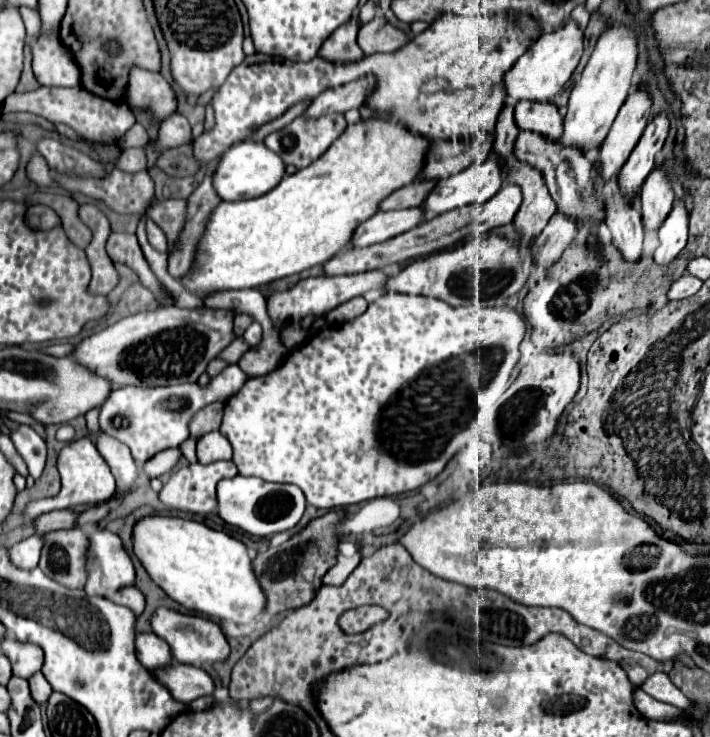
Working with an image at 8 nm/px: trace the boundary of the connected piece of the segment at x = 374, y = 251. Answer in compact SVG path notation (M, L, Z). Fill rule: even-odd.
M506 184L502 186L500 194L496 194L496 198L488 200L486 204L472 204L472 206L462 206L456 208L452 212L444 212L440 214L440 218L432 218L422 222L420 226L392 238L392 240L384 240L380 244L372 244L372 246L356 246L356 248L346 248L344 252L336 254L334 258L330 258L324 264L324 274L326 276L338 276L338 274L358 274L358 272L368 272L368 270L378 270L402 260L410 260L410 258L418 258L418 256L428 256L432 252L440 252L448 246L454 246L456 242L464 240L470 234L486 234L492 228L504 226L508 222L514 220L518 208L522 204L522 190L516 184Z

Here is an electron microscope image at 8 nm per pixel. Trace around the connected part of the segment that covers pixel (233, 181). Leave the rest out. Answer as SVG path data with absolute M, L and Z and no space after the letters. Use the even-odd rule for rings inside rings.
M244 140L240 144L230 146L224 154L222 160L216 168L214 174L214 188L222 200L246 200L246 198L256 198L260 194L266 194L268 190L276 188L286 172L284 162L280 156L264 146L264 142L252 142Z

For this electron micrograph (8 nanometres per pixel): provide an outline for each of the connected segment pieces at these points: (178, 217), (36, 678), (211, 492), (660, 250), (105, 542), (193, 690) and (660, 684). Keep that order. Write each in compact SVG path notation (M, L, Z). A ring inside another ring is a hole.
M164 200L154 202L154 206L150 206L146 212L146 216L150 216L164 230L168 238L168 254L180 240L180 230L184 230L186 206L188 206L186 200Z
M36 672L28 682L30 682L30 694L38 704L42 704L42 702L46 702L50 698L52 686L48 684L48 680L44 678L42 672Z
M212 462L212 464L190 464L180 470L174 470L170 474L170 480L164 484L160 492L160 500L168 510L182 510L182 512L192 512L192 514L210 514L216 510L218 500L216 500L216 484L224 478L234 478L238 474L234 462Z
M686 190L684 196L678 202L674 202L674 208L670 210L668 218L662 222L662 226L658 230L660 244L654 252L654 260L658 264L668 264L686 246L686 240L688 240L688 212L690 212L688 202L690 202L690 198L692 196Z
M102 530L102 532L94 532L90 536L90 550L88 550L86 566L88 566L88 582L86 582L84 590L86 590L88 596L102 596L102 598L112 600L114 604L130 608L136 616L142 614L144 594L140 590L136 590L136 586L134 586L136 574L134 574L132 560L126 554L126 550L122 546L122 540L116 534L108 532L108 530Z
M172 662L160 670L152 670L150 674L156 682L168 688L176 702L182 704L188 704L200 696L210 696L214 692L212 678L202 668L196 666Z
M656 672L652 674L644 684L640 684L640 688L650 694L652 698L660 700L660 702L666 702L666 704L672 704L673 706L678 706L683 710L691 708L694 704L686 696L670 682L668 674L664 672Z

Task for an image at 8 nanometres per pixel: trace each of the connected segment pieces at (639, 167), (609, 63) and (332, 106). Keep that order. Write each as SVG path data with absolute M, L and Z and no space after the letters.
M660 112L648 122L642 138L638 140L636 148L632 150L630 158L626 160L620 172L620 188L624 196L636 196L640 192L640 186L654 168L656 154L664 146L668 130L670 130L668 112Z
M614 24L600 34L580 80L572 88L568 112L564 116L564 134L560 142L580 146L586 154L592 154L592 150L600 146L600 142L610 132L610 126L618 110L632 88L636 60L638 60L638 38L634 30L628 30L622 24Z
M362 76L344 86L328 88L328 90L324 90L324 94L320 94L318 98L312 100L312 104L308 106L308 110L304 114L310 118L318 118L318 116L332 114L332 112L344 114L346 110L360 108L374 86L376 86L374 76Z

